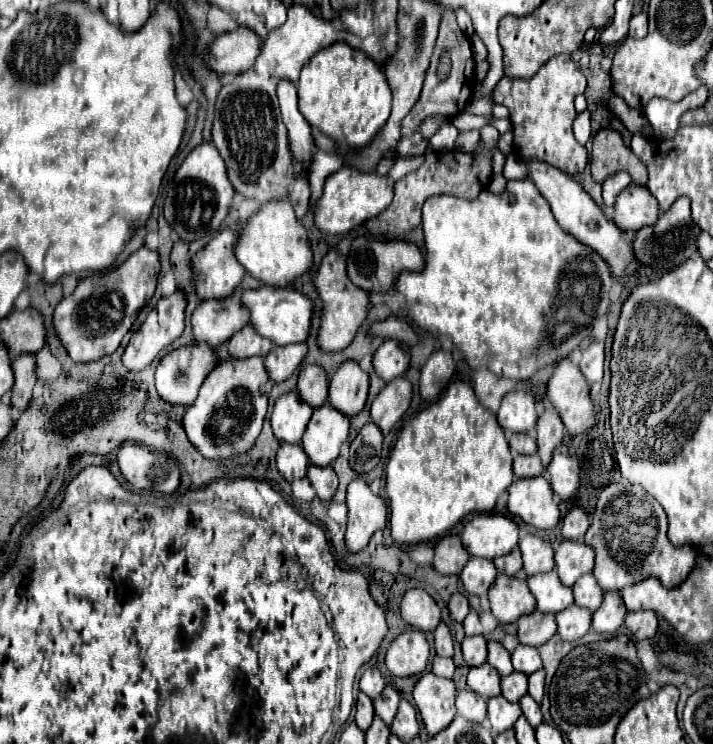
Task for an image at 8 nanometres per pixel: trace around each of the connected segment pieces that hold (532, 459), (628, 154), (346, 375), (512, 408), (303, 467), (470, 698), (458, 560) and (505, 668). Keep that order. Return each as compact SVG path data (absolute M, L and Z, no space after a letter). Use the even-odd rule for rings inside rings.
M538 454L534 456L516 456L514 458L514 474L516 478L528 478L528 476L540 476L544 472Z
M602 128L594 134L590 168L592 168L592 178L600 184L608 176L612 176L620 170L626 170L632 176L634 184L646 184L648 182L646 166L624 144L620 132L610 130L610 128Z
M346 360L340 364L336 374L330 380L330 404L344 412L346 416L356 416L368 398L370 376L360 368L356 360Z
M522 388L508 392L498 410L498 422L504 430L512 432L528 432L536 428L538 412L534 392Z
M282 444L278 448L276 466L288 482L292 482L296 478L304 478L306 470L308 470L308 464L310 464L310 460L302 452L300 444Z
M462 690L456 696L458 714L470 722L484 722L486 720L486 698L478 696L476 692Z
M452 534L452 536L444 536L436 548L434 548L434 568L440 574L460 574L462 568L466 566L466 562L470 560L468 550L464 548L460 536Z
M496 640L488 642L488 664L492 664L500 672L500 676L508 676L514 672L510 652Z

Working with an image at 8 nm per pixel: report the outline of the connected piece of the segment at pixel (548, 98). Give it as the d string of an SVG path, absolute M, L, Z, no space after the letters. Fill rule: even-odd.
M570 54L552 56L540 70L528 78L508 78L502 76L492 98L496 104L504 104L510 110L510 122L514 128L514 148L526 160L540 160L562 172L574 176L586 168L588 152L576 142L572 134L572 120L576 118L574 98L586 88L586 76L574 64Z

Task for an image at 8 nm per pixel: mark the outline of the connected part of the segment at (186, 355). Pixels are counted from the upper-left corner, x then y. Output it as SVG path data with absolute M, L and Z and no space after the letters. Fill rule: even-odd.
M192 342L192 344L180 346L160 360L160 364L156 368L156 390L170 404L190 406L196 400L202 382L216 368L216 364L218 364L218 354L210 344Z

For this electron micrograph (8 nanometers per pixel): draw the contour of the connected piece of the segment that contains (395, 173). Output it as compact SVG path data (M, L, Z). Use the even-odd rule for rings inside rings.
M422 154L422 156L416 156L416 158L402 158L402 156L398 156L396 162L394 162L394 168L392 168L392 172L390 172L390 178L400 180L404 174L416 170L422 162L424 162L424 154Z

